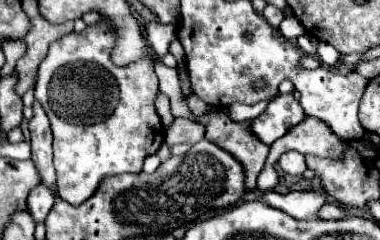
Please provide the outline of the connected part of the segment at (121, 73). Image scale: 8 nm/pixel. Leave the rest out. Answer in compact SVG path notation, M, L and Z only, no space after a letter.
M100 18L96 24L86 26L86 30L72 34L72 38L54 42L46 60L38 68L34 96L46 110L52 124L58 196L74 206L88 200L106 176L140 172L144 158L156 154L164 142L162 122L154 110L154 94L158 90L154 60L142 58L142 62L134 62L134 66L114 66L114 62L110 62L110 50L114 50L114 24L108 18Z

